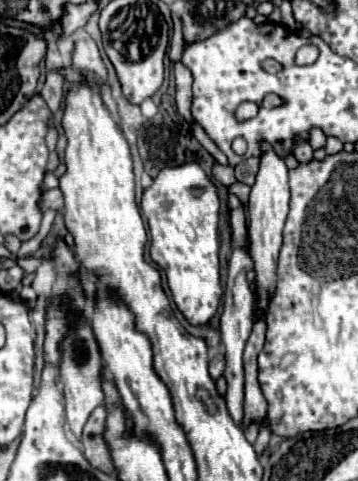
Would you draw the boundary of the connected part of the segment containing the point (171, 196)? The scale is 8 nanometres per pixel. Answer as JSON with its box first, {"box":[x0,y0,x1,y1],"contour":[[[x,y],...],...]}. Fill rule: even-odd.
{"box":[140,163,222,325],"contour":[[[198,163],[182,167],[166,167],[158,173],[154,183],[144,191],[140,209],[150,229],[150,259],[166,271],[172,299],[190,325],[206,325],[218,311],[222,287],[220,287],[220,263],[218,263],[218,211],[220,201],[214,183],[208,181]]]}

